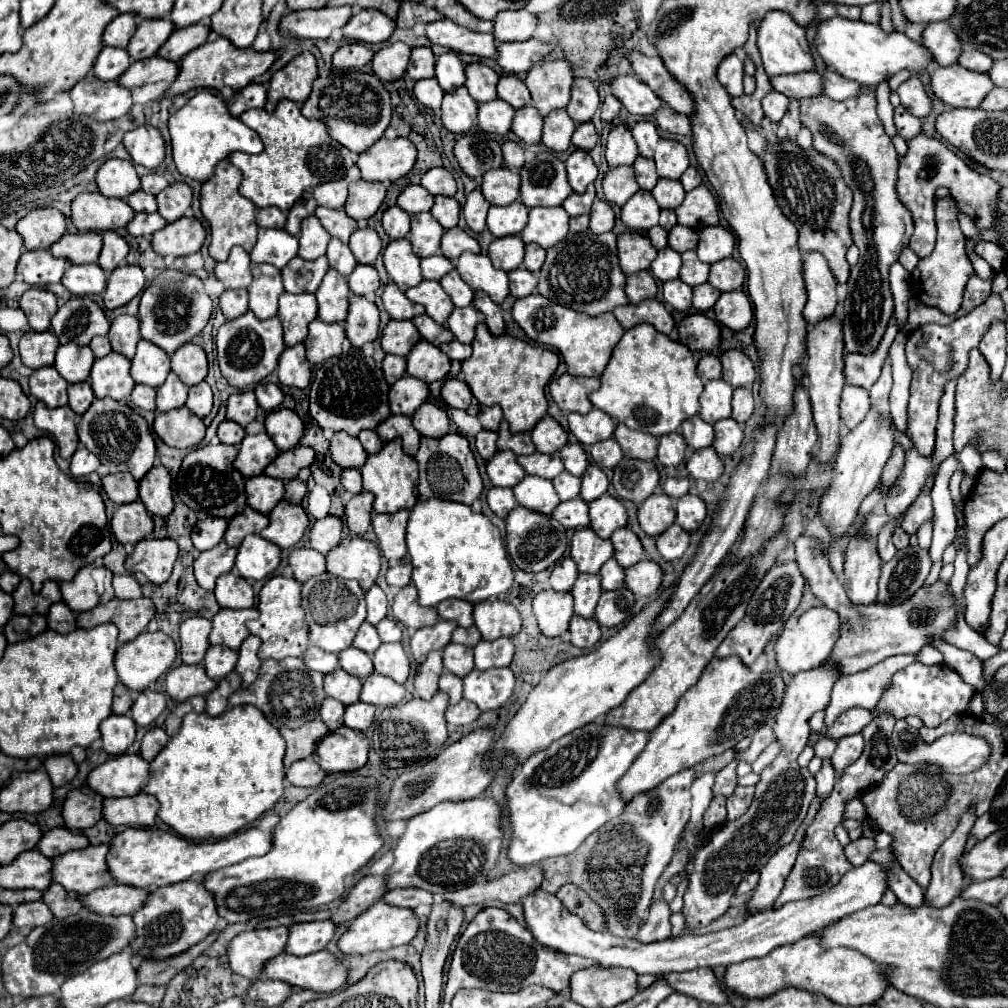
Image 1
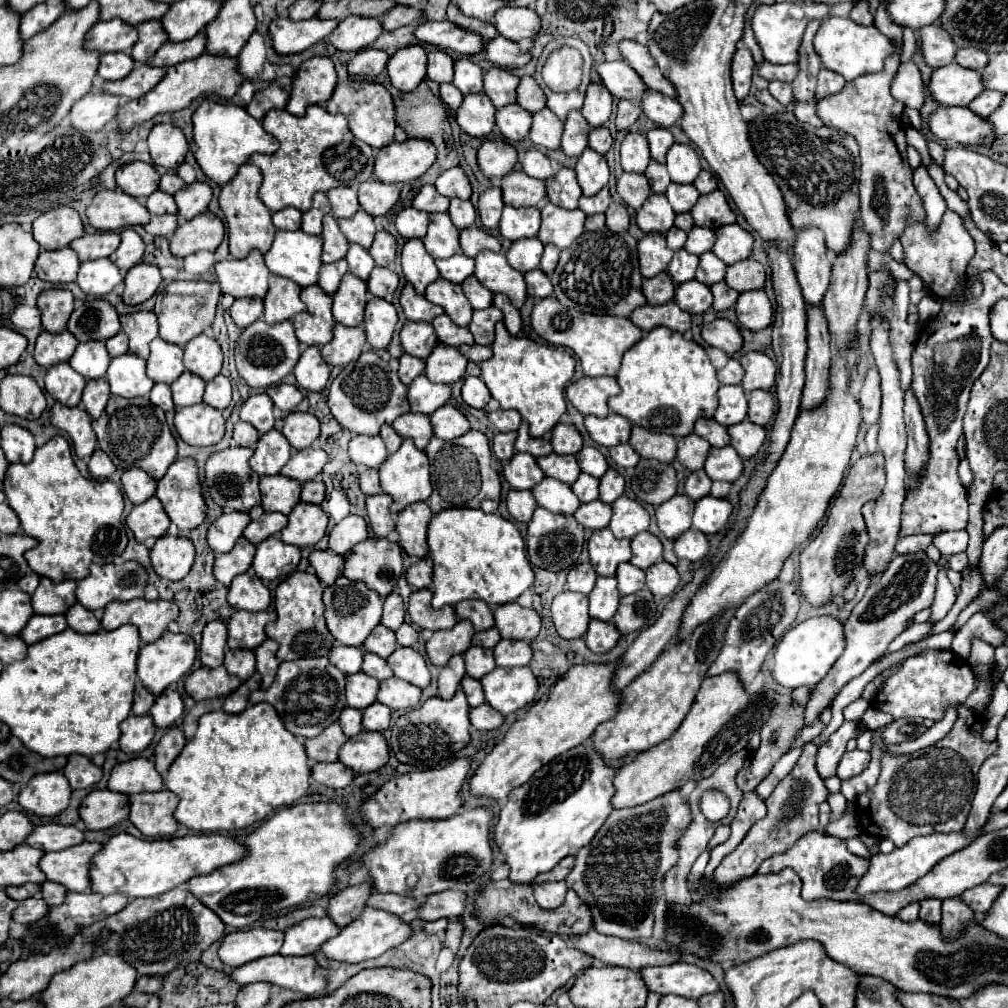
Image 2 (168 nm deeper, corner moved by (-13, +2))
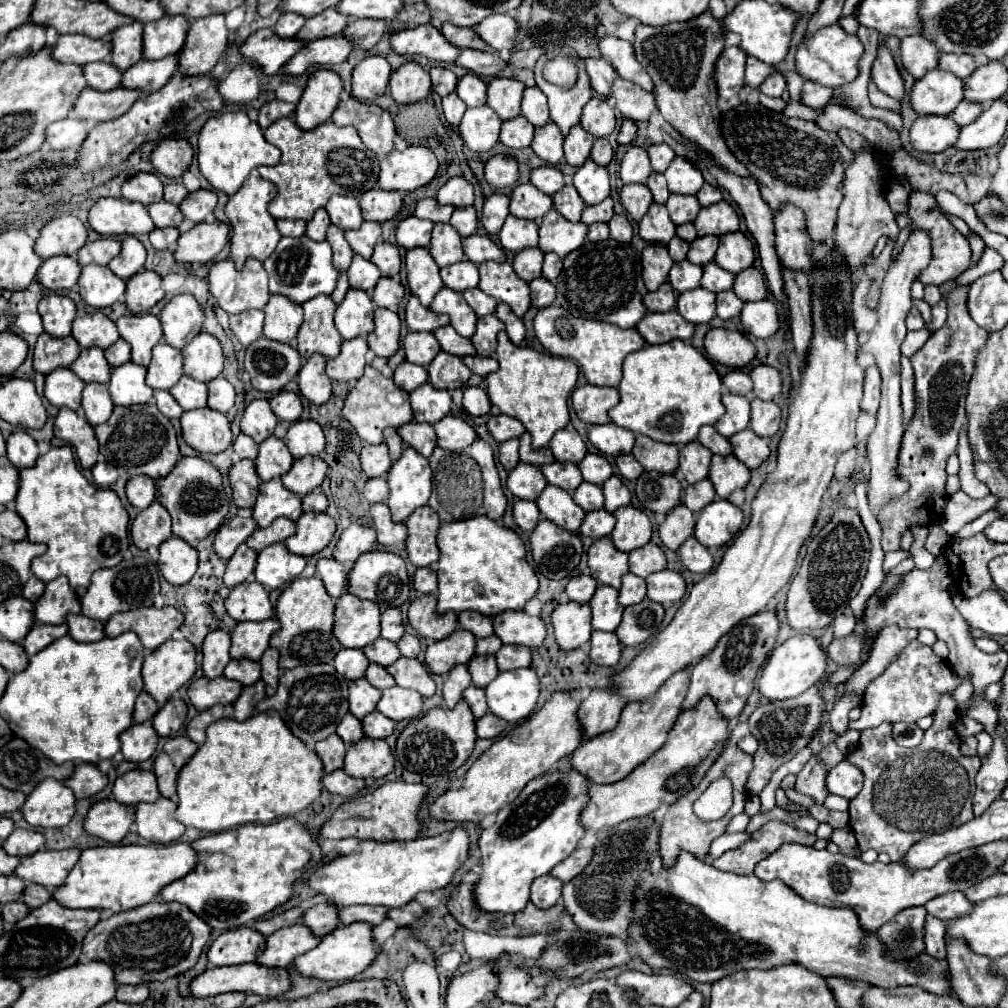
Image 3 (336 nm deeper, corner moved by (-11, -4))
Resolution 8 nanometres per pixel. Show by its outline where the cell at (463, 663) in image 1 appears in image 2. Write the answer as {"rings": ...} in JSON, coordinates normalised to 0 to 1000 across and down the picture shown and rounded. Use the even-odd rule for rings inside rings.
{"rings":[[[466,642],[466,644],[460,648],[460,656],[462,656],[462,666],[464,666],[464,670],[470,672],[470,674],[478,674],[482,668],[486,668],[486,666],[492,664],[488,644]]]}

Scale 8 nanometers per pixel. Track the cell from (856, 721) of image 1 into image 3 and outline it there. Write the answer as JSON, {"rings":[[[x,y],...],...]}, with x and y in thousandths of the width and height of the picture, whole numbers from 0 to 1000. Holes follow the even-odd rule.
{"rings":[[[806,749],[798,759],[798,763],[792,767],[790,785],[808,791],[810,797],[817,797],[817,793],[821,791],[821,783],[817,779],[819,769],[821,769],[819,759],[813,755],[812,749]]]}

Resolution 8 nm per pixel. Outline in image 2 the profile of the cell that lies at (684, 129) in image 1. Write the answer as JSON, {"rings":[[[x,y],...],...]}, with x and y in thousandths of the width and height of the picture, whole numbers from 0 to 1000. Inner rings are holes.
{"rings":[[[639,90],[635,106],[643,118],[647,118],[655,126],[673,124],[673,118],[677,116],[677,106],[671,98],[661,96],[653,90]]]}

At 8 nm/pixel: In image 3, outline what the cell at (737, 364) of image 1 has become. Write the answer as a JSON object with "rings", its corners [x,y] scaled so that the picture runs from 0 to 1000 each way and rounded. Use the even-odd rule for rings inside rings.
{"rings":[[[750,362],[744,366],[744,376],[748,380],[746,386],[746,394],[758,396],[758,398],[766,398],[770,392],[774,392],[776,386],[776,378],[774,378],[774,370],[772,366],[764,364],[764,362]]]}

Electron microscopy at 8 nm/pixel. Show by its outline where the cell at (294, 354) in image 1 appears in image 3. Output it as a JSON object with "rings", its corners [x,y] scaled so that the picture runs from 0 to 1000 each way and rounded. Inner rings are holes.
{"rings":[[[312,350],[308,356],[300,360],[300,366],[296,370],[298,390],[313,402],[323,400],[329,392],[329,378],[321,370],[321,364],[323,364],[323,354]]]}

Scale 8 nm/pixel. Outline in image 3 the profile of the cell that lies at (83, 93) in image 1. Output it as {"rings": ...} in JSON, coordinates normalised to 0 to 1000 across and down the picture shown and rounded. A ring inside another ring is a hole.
{"rings":[[[69,114],[62,120],[52,122],[46,128],[46,142],[50,142],[52,148],[79,146],[83,142],[83,136],[87,136],[87,128],[89,124],[85,120],[79,120]]]}

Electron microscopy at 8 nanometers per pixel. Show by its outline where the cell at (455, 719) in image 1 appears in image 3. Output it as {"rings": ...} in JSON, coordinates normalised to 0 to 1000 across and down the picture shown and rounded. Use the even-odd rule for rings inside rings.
{"rings":[[[482,707],[480,711],[472,713],[472,729],[478,731],[478,733],[488,733],[488,731],[494,731],[502,725],[502,715],[488,709],[488,707]]]}

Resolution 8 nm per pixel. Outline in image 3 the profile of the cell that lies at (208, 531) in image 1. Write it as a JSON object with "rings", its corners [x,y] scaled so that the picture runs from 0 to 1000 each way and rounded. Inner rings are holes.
{"rings":[[[230,513],[226,519],[222,519],[216,529],[214,529],[214,535],[212,535],[212,547],[218,555],[226,557],[234,543],[238,539],[242,539],[248,529],[254,525],[254,517],[252,515],[242,515],[242,513]]]}

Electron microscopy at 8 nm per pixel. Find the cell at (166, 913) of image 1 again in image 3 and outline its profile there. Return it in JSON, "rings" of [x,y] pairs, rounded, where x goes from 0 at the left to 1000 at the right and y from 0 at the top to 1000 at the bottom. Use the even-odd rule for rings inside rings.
{"rings":[[[155,892],[155,894],[149,894],[147,898],[129,902],[127,906],[113,906],[105,914],[103,912],[97,914],[87,924],[81,945],[85,951],[105,953],[113,961],[117,975],[139,977],[139,975],[147,975],[147,973],[163,973],[169,969],[177,969],[179,965],[185,965],[187,961],[190,961],[194,957],[204,934],[208,932],[208,926],[210,926],[208,918],[204,914],[198,914],[198,910],[194,910],[185,898]]]}

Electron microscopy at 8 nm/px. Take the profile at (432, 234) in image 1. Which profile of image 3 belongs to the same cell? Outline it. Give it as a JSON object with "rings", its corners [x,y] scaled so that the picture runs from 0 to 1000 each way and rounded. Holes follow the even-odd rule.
{"rings":[[[433,221],[427,239],[427,253],[435,261],[435,265],[444,265],[460,257],[458,251],[458,235],[444,221]]]}

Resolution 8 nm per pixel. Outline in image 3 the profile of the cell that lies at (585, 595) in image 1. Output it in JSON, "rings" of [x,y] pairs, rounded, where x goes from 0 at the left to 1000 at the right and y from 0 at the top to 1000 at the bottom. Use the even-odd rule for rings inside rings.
{"rings":[[[593,580],[587,596],[587,624],[609,626],[615,620],[619,602],[613,598],[613,584],[603,580]]]}

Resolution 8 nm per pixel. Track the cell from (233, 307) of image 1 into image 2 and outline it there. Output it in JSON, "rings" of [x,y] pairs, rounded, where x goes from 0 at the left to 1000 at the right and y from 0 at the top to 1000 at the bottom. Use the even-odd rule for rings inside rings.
{"rings":[[[234,297],[232,303],[228,305],[228,314],[238,326],[244,326],[252,318],[256,318],[260,311],[262,311],[260,297]]]}

